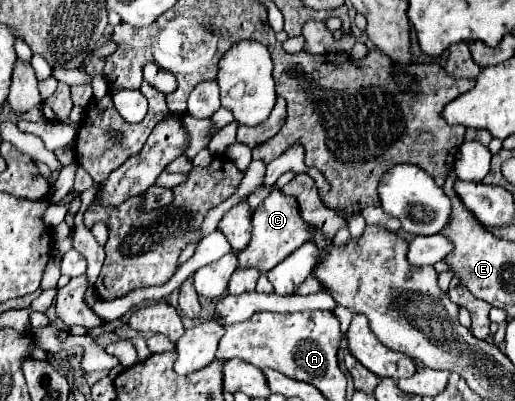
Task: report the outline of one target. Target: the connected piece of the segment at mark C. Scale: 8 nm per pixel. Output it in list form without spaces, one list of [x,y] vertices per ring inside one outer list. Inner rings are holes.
[[[278,188],[270,192],[270,196],[256,208],[252,216],[252,240],[250,244],[238,254],[238,268],[258,268],[260,272],[270,272],[278,266],[286,256],[298,250],[304,242],[312,240],[312,228],[300,218],[300,208],[296,198],[282,194]]]

